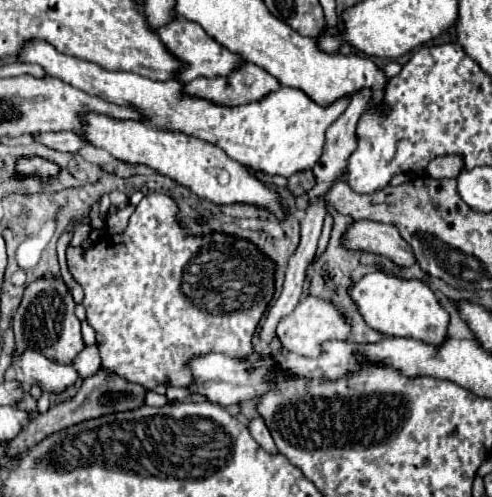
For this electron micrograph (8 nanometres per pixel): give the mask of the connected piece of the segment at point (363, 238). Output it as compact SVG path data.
M371 220L355 222L347 230L343 242L347 248L369 250L373 254L389 258L403 268L415 264L415 254L411 252L411 246L399 236L397 228L391 228L391 224L377 224Z

